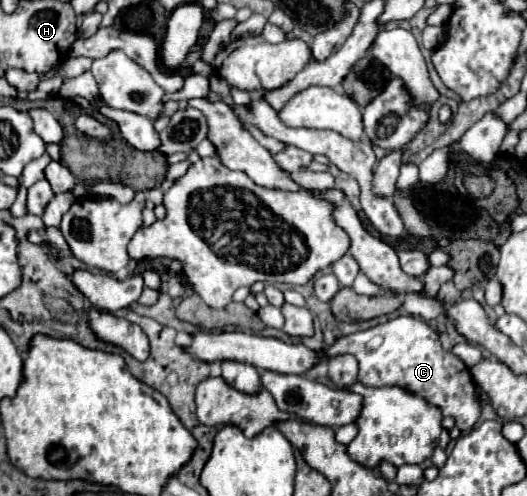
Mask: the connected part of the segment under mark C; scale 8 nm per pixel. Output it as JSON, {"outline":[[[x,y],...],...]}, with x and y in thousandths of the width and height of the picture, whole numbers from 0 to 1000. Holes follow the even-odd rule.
{"outline":[[[757,637],[712,661],[674,669],[628,698],[624,718],[643,710],[670,714],[681,726],[681,770],[693,778],[757,778],[791,798],[803,798],[818,815],[841,823],[841,839],[860,839],[875,871],[894,867],[913,843],[913,810],[901,794],[901,774],[894,766],[890,742],[856,710],[837,702],[829,669],[787,637]],[[704,681],[719,681],[719,702],[700,706],[696,694]]]}

